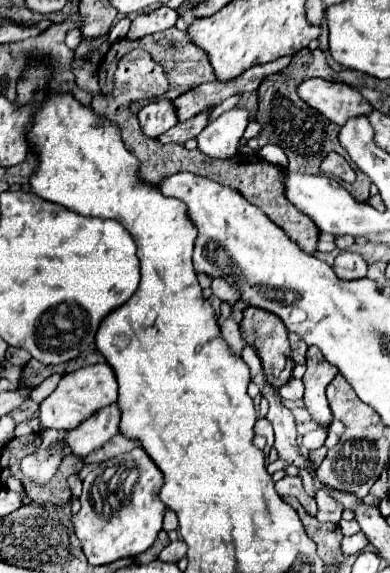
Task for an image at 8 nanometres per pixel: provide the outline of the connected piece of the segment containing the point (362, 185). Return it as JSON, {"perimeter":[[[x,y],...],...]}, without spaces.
{"perimeter":[[[358,174],[358,178],[352,184],[348,184],[348,192],[360,202],[368,202],[368,190],[370,190],[370,180],[366,174]]]}

